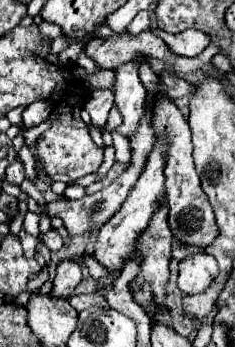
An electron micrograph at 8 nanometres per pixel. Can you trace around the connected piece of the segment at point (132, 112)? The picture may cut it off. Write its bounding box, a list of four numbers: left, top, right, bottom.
[115,63,145,141]

